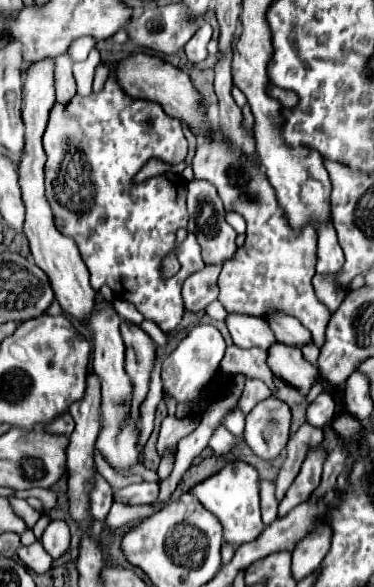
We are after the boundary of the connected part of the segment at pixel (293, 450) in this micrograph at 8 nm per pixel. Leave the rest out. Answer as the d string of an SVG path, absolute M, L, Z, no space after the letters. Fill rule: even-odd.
M303 422L301 428L289 438L287 442L287 460L283 462L283 468L275 480L277 484L277 498L281 500L299 474L299 468L307 456L309 450L317 448L323 442L323 430L309 426L309 422Z

